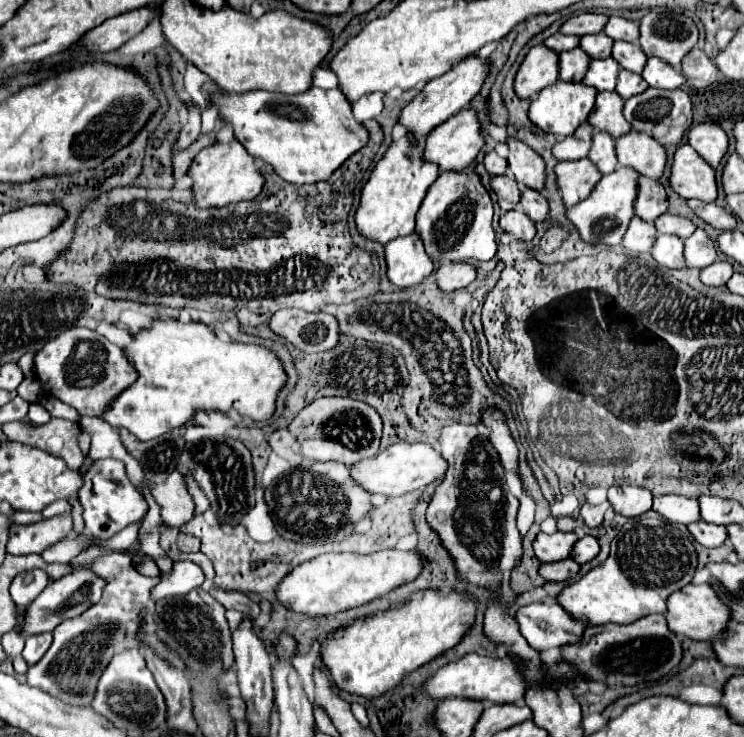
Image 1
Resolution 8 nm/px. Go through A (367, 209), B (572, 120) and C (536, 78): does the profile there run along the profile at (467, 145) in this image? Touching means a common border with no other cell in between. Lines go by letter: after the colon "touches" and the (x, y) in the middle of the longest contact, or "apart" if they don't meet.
A: touches (428, 161)
B: apart
C: apart

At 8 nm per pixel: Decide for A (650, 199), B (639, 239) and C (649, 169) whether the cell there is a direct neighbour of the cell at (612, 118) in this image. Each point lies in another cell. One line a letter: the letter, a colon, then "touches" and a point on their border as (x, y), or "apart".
A: apart
B: apart
C: touches (623, 134)

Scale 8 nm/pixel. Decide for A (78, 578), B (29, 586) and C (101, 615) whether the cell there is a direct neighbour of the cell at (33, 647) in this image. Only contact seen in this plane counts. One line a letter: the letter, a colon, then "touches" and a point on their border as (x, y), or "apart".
A: touches (39, 633)
B: apart
C: touches (45, 652)

